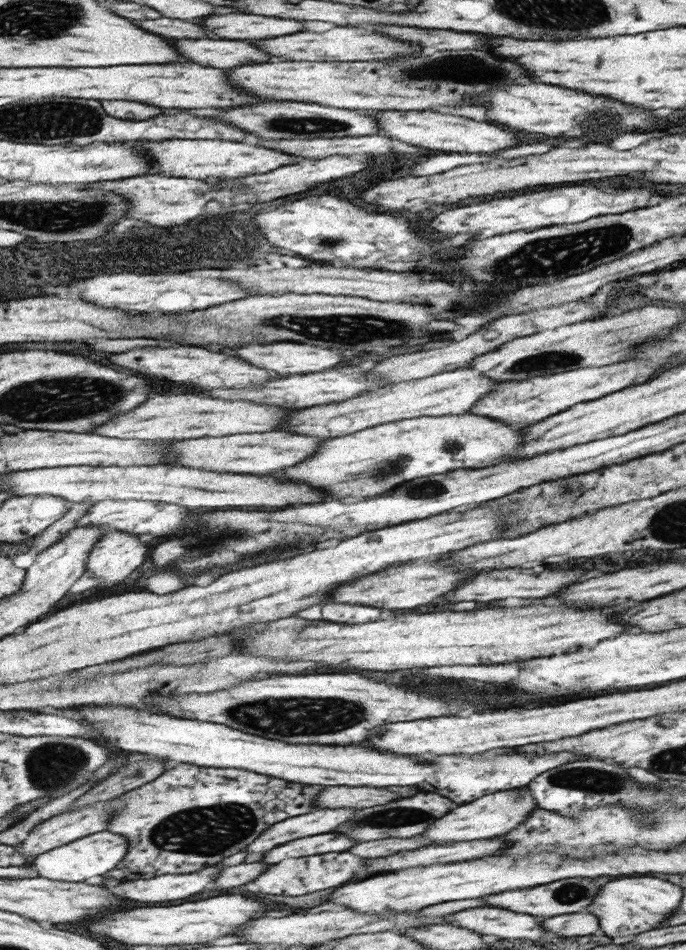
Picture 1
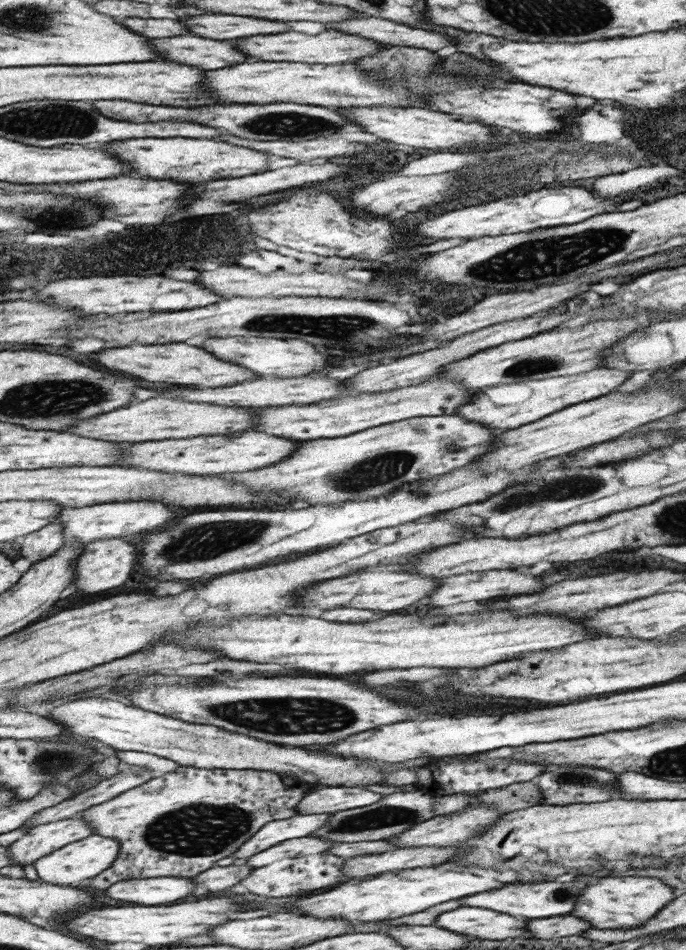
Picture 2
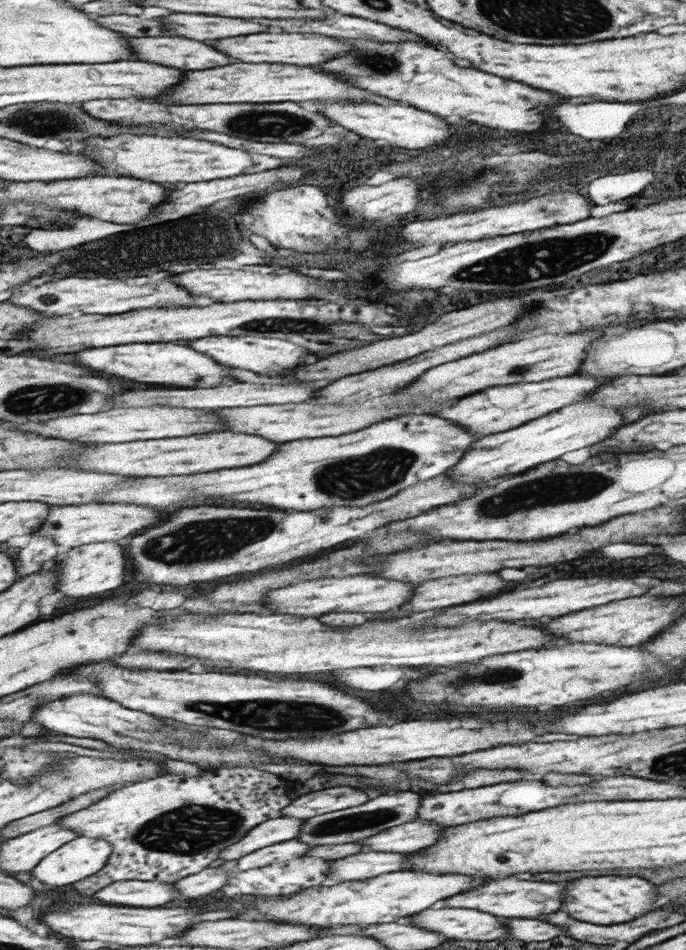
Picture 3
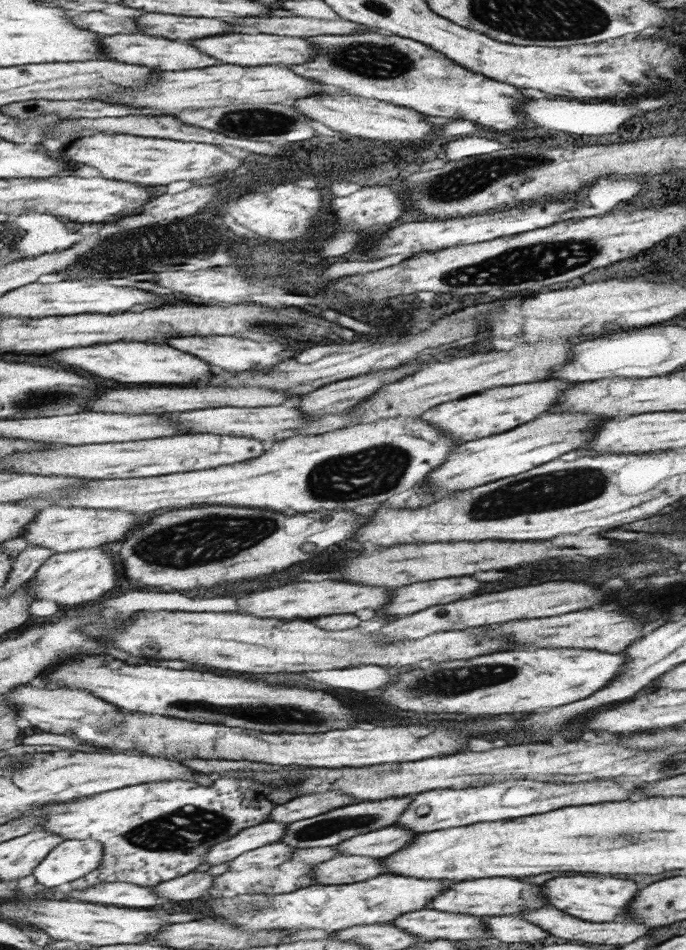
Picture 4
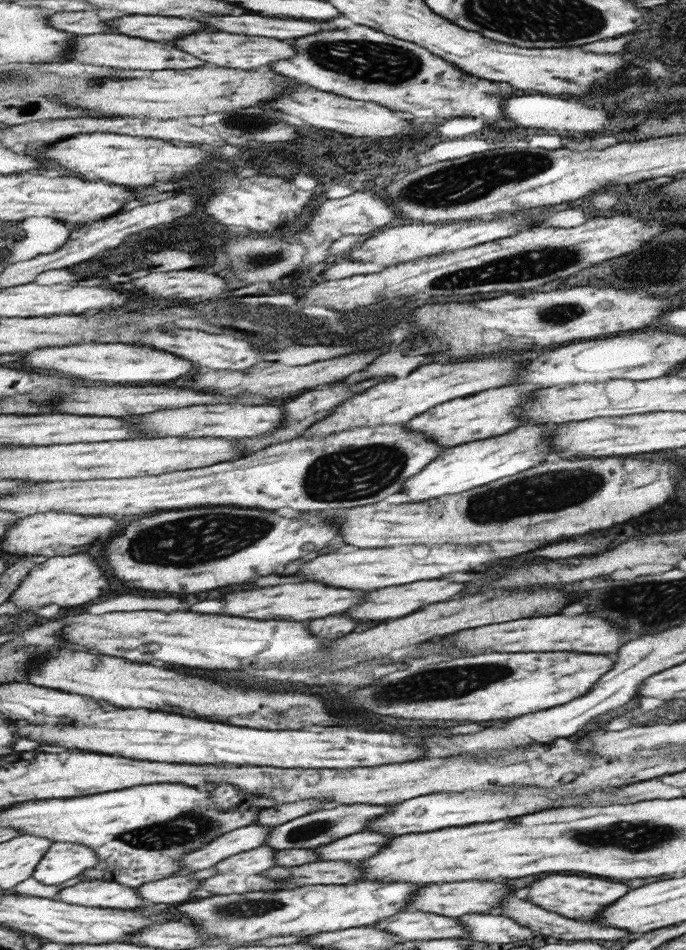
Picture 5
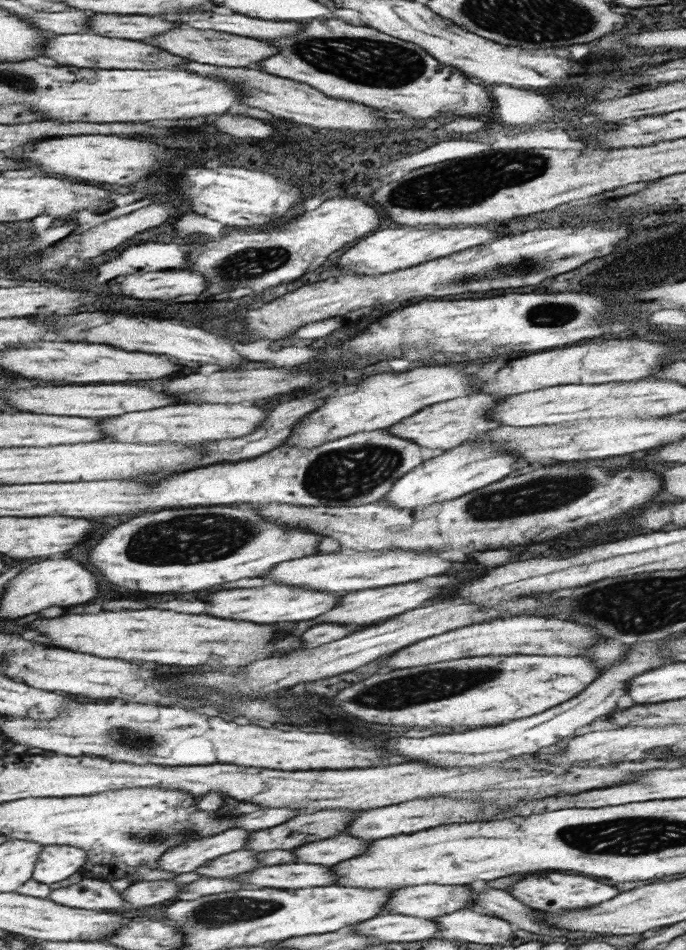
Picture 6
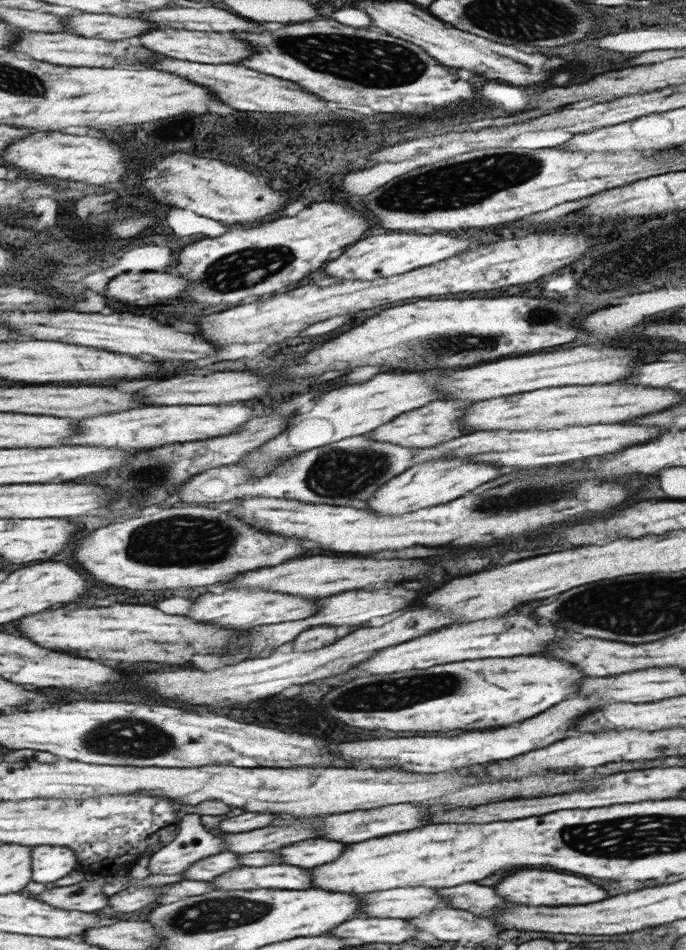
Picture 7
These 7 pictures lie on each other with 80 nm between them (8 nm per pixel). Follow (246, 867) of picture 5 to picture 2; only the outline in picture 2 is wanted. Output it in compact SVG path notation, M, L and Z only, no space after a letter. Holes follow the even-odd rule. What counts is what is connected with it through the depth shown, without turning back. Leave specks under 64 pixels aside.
M312 835L292 838L291 840L284 840L267 850L250 856L246 864L254 866L256 869L273 864L284 858L299 858L300 856L309 856L315 853L325 853L328 848L333 848L335 843L337 842Z

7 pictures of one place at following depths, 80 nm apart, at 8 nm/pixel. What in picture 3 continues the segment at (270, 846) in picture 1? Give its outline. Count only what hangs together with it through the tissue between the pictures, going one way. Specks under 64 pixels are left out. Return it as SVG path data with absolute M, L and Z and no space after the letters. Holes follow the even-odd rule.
M282 816L278 819L263 822L257 828L251 829L241 841L225 848L220 854L220 858L224 861L238 861L242 856L255 852L260 848L265 848L281 841L295 839L296 836L299 836L305 821L300 818Z

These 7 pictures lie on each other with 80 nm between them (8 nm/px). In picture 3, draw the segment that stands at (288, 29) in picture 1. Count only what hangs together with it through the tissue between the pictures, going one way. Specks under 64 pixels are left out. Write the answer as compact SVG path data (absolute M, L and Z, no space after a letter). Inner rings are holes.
M171 14L161 18L161 22L175 34L191 40L219 40L229 36L269 32L267 26L263 24L245 22L241 18L207 16L207 14Z

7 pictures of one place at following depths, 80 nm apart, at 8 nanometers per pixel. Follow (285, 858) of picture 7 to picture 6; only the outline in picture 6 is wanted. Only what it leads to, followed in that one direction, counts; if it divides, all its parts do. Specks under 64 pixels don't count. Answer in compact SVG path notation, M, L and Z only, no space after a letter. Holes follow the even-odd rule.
M339 834L337 838L311 842L307 846L301 846L292 851L297 854L299 862L335 866L337 863L348 861L364 853L369 845L372 845L371 840L365 842L362 838L359 840L359 838L351 838L347 834Z

